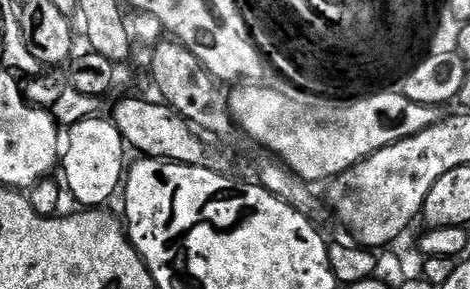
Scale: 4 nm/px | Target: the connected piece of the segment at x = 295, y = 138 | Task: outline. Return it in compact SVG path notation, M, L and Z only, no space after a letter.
M241 84L230 90L228 109L236 125L245 129L262 151L280 160L290 174L310 184L328 183L361 159L431 128L443 118L442 107L419 104L397 88L356 99L345 115L337 114L329 123L320 122L309 110L300 110L287 95L268 90L265 84Z

